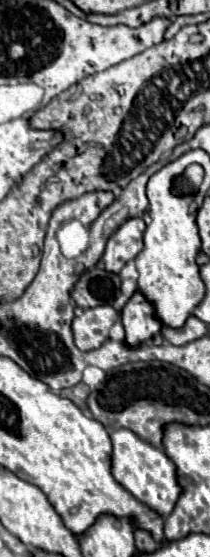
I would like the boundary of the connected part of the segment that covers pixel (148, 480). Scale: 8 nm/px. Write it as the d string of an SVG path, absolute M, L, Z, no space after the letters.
M116 429L116 431L112 431L110 433L110 441L112 441L112 475L114 475L114 479L134 499L138 499L140 503L150 507L160 517L170 515L178 495L182 493L182 487L178 485L174 463L170 463L168 455L162 449L142 441L130 429Z

